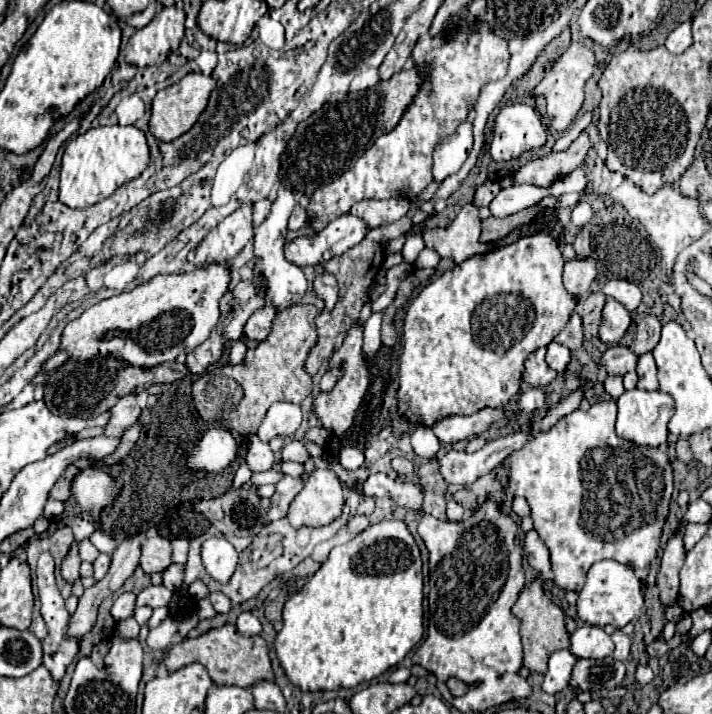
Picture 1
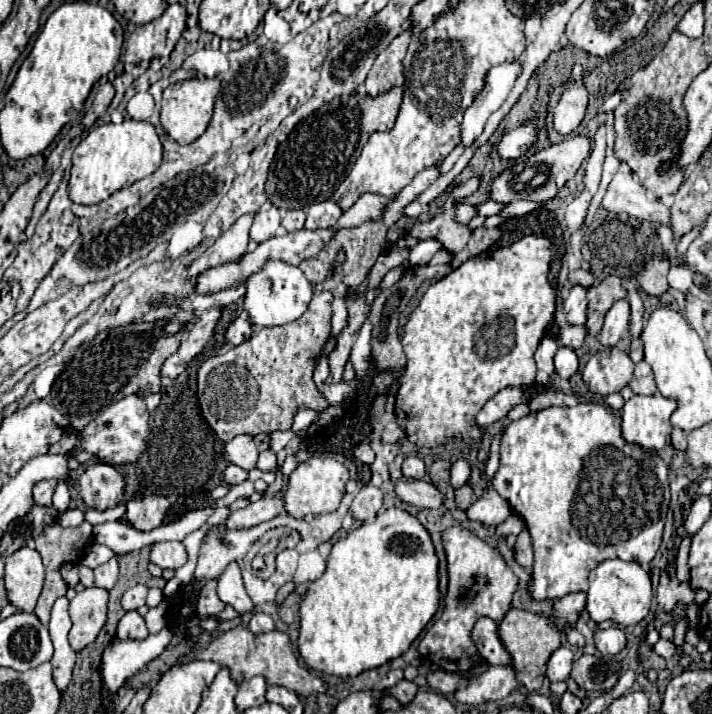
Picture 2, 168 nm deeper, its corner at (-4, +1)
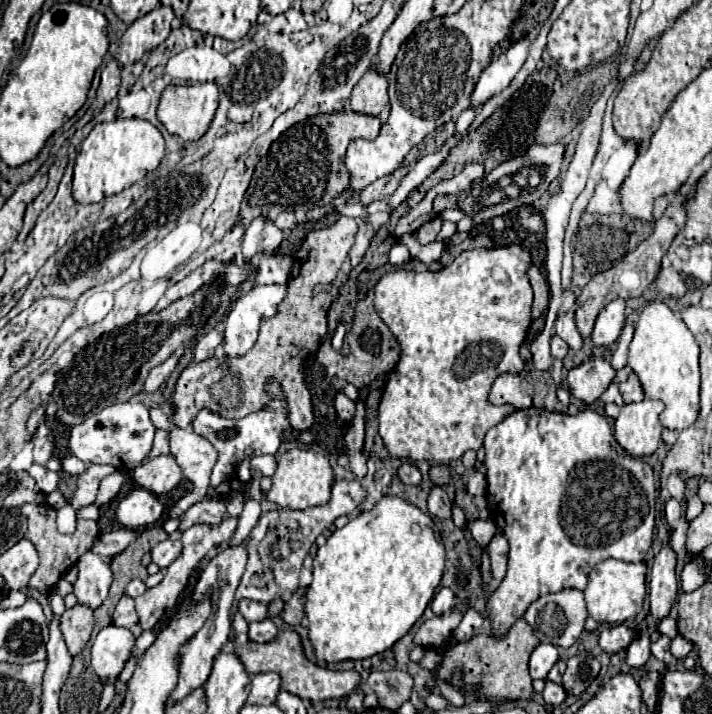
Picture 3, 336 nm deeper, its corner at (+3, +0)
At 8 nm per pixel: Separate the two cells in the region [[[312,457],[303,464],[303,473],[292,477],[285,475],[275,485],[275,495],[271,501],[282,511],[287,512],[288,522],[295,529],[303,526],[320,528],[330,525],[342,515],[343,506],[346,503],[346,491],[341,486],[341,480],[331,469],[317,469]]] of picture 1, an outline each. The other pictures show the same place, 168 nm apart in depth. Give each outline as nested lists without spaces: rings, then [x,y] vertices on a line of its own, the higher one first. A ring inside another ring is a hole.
[[[312,457],[308,458],[303,464],[303,473],[299,476],[292,477],[285,475],[277,484],[275,485],[275,495],[271,497],[271,501],[275,506],[279,507],[282,511],[287,511],[289,509],[290,503],[294,500],[294,497],[303,490],[306,481],[314,470],[317,470],[314,466]]]
[[[331,469],[314,470],[286,511],[290,525],[320,528],[340,518],[347,499],[340,482]]]

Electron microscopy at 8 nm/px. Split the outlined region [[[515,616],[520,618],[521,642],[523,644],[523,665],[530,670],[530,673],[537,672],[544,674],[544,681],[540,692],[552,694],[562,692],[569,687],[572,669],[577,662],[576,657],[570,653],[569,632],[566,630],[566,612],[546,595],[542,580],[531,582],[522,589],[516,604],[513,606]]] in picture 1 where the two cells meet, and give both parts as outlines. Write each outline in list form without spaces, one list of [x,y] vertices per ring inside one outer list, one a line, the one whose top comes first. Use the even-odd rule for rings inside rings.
[[[542,580],[531,582],[522,589],[516,604],[513,606],[515,616],[520,618],[521,642],[523,644],[523,665],[530,670],[530,673],[546,673],[550,656],[557,650],[569,649],[569,632],[566,630],[566,612],[546,595]]]
[[[570,649],[554,652],[549,658],[540,692],[552,694],[551,697],[554,697],[557,693],[569,687],[572,669],[574,669],[576,662],[577,659],[570,653]]]

